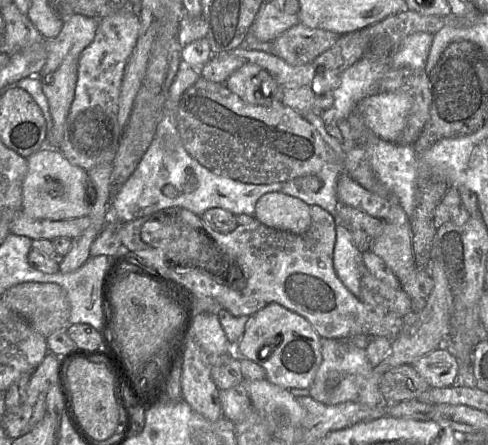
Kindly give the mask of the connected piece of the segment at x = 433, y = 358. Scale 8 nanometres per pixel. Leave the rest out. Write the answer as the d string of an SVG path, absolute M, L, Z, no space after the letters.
M438 348L411 364L430 387L444 388L456 384L459 364L445 348Z

